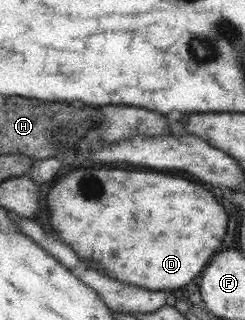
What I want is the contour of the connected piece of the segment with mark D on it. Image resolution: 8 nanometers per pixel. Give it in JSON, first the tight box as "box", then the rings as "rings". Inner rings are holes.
{"box":[46,169,228,290],"rings":[[[80,169],[68,172],[54,181],[46,195],[50,227],[80,259],[92,261],[94,269],[106,271],[112,279],[138,287],[156,290],[178,290],[200,273],[226,235],[228,215],[224,207],[200,185],[180,177],[120,171],[120,169]]]}

